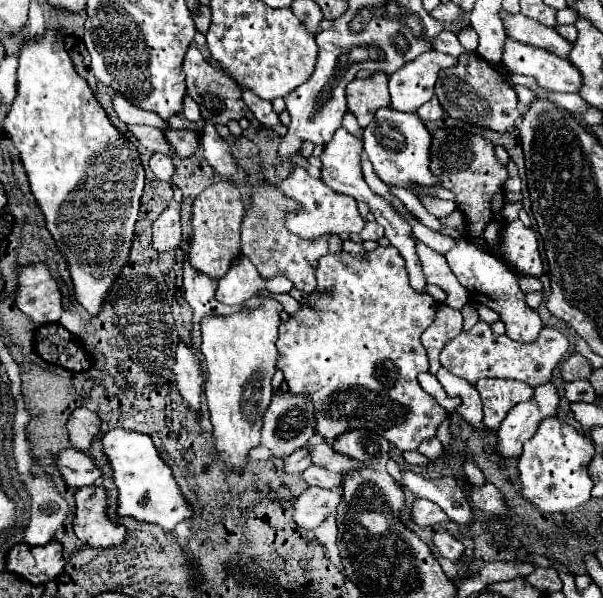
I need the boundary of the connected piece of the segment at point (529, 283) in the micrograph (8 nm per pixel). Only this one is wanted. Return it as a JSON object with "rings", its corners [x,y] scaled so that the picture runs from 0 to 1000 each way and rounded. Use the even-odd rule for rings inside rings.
{"rings":[[[861,462],[861,478],[864,478],[864,485],[874,488],[874,492],[877,492],[877,488],[894,488],[894,485],[900,485],[900,475],[894,472],[894,465],[884,465],[884,462],[881,462],[881,465],[877,465],[877,462],[874,462],[874,465]]]}

